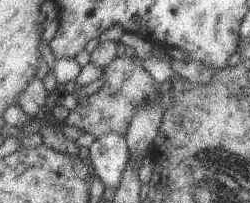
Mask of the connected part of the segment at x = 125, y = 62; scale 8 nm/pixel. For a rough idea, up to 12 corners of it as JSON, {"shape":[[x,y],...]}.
{"shape":[[136,58],[105,67],[100,91],[78,98],[63,124],[96,139],[125,136],[132,117],[158,99]]}

